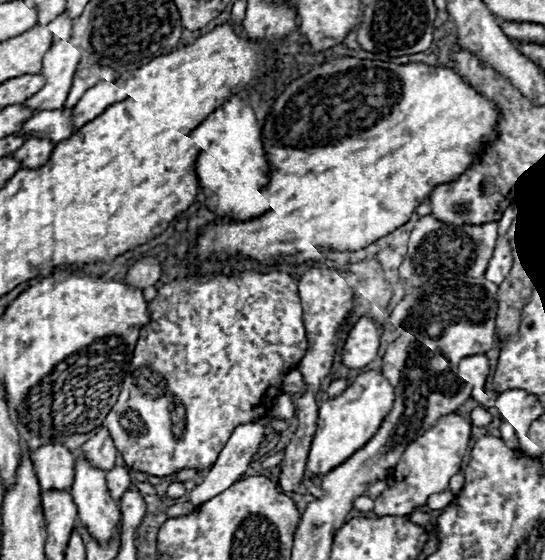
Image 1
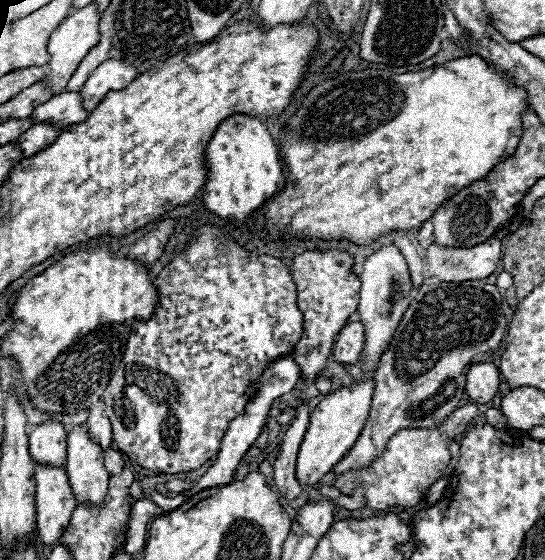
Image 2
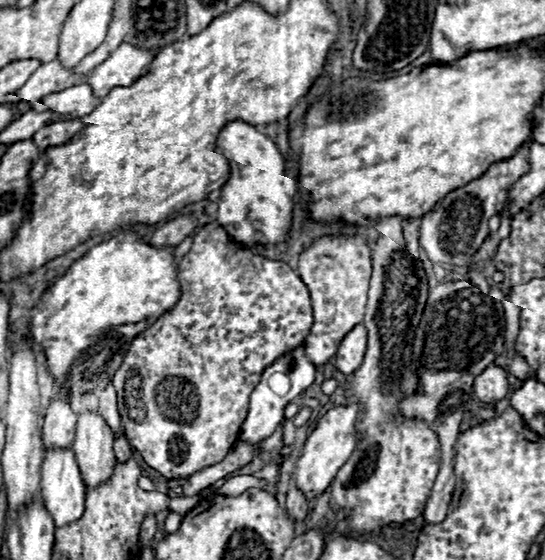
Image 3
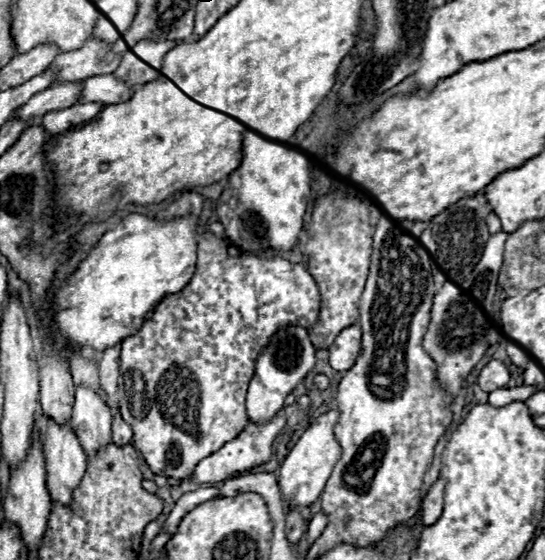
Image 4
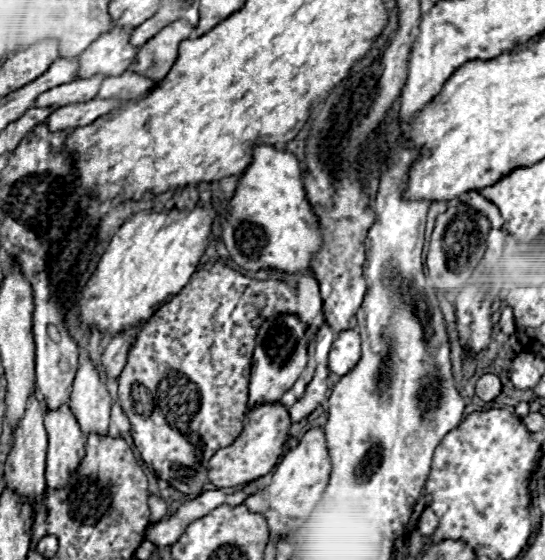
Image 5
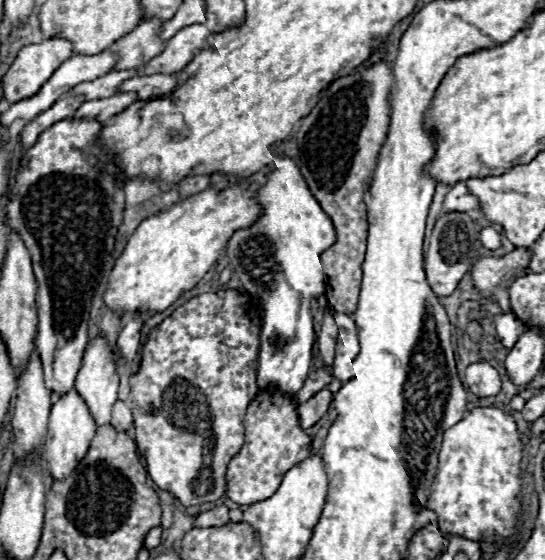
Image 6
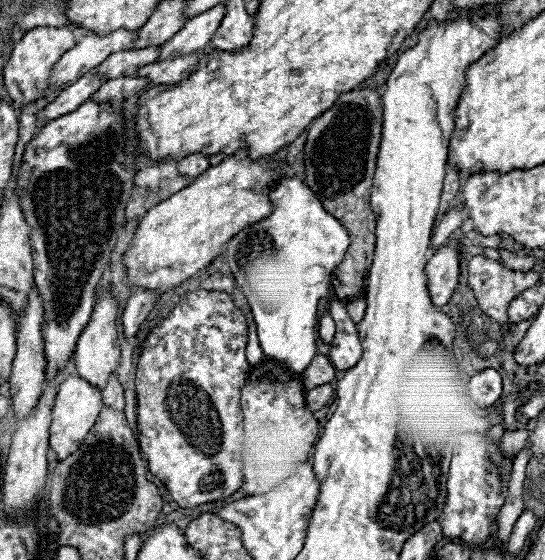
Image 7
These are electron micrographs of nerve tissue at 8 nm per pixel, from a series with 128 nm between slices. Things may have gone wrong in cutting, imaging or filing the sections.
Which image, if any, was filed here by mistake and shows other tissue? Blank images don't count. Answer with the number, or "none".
none

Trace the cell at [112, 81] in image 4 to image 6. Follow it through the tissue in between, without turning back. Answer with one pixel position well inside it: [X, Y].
[145, 87]

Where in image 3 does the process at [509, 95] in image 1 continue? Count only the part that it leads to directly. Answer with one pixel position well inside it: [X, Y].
[452, 232]

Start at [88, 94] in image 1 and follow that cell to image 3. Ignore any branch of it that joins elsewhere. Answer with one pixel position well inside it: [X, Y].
[126, 63]

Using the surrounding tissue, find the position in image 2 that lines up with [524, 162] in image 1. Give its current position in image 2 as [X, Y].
[532, 168]

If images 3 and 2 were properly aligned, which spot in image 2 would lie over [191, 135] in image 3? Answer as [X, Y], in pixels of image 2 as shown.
[198, 138]

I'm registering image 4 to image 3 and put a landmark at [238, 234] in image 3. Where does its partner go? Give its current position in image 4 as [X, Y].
[238, 223]

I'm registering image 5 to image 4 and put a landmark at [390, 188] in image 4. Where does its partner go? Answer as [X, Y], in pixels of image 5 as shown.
[399, 177]

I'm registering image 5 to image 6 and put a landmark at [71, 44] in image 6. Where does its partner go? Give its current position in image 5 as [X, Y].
[68, 37]

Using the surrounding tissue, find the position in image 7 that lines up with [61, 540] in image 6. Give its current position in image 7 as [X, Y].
[58, 533]

